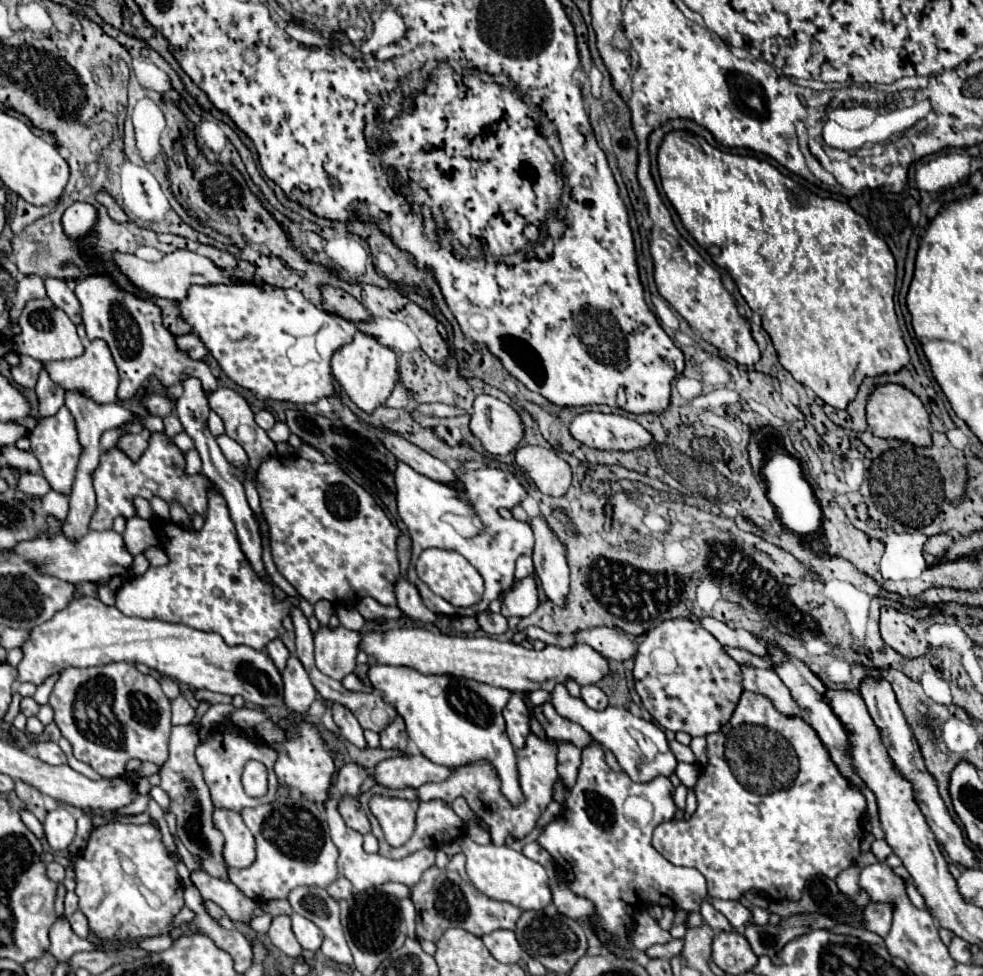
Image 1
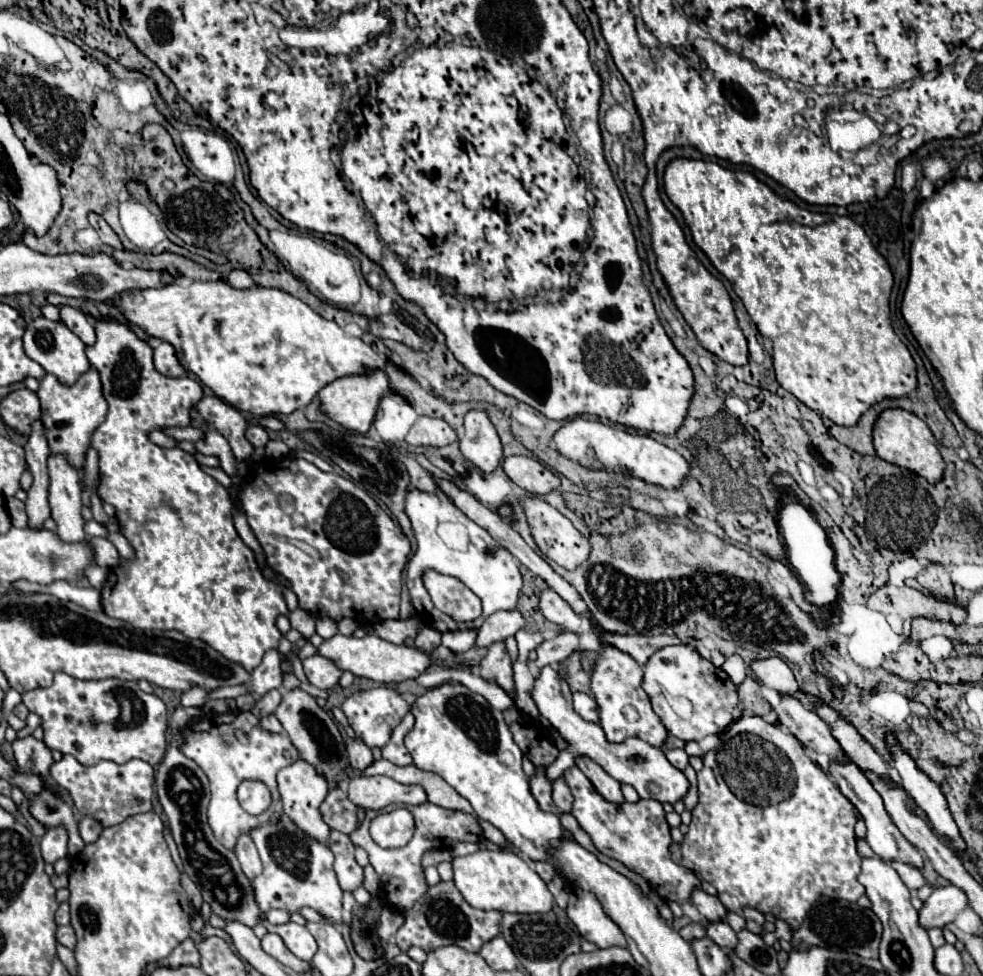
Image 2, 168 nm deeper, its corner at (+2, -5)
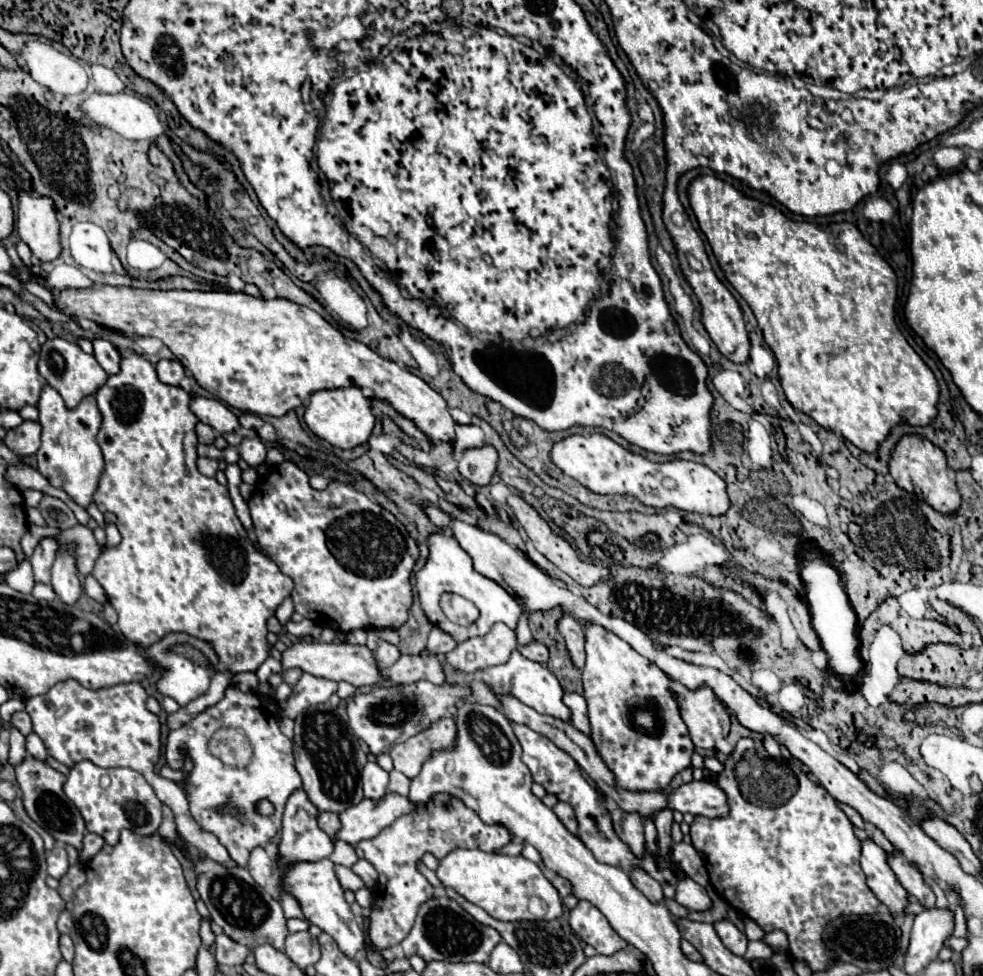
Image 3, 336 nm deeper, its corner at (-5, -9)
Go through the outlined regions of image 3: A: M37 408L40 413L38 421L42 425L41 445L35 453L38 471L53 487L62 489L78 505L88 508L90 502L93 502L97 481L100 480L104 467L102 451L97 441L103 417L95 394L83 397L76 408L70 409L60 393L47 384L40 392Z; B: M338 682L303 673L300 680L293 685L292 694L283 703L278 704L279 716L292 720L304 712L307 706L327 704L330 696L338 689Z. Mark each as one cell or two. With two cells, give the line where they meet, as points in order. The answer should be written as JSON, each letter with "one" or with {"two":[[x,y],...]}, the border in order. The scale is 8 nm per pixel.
{"A":"one","B":"one"}

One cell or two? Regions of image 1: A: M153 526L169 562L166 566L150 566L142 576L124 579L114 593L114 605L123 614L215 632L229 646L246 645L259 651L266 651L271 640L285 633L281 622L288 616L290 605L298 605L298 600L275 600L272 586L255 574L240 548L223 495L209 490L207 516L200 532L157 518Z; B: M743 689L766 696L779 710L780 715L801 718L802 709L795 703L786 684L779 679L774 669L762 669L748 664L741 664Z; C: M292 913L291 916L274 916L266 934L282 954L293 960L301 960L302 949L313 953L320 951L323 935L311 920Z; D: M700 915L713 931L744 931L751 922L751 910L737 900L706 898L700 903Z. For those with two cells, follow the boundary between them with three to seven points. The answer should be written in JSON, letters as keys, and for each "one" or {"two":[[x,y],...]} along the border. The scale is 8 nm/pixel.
{"A":"one","B":"one","C":{"two":[[290,916],[291,930],[302,948]]},"D":{"two":[[710,899],[710,902],[735,930]]}}

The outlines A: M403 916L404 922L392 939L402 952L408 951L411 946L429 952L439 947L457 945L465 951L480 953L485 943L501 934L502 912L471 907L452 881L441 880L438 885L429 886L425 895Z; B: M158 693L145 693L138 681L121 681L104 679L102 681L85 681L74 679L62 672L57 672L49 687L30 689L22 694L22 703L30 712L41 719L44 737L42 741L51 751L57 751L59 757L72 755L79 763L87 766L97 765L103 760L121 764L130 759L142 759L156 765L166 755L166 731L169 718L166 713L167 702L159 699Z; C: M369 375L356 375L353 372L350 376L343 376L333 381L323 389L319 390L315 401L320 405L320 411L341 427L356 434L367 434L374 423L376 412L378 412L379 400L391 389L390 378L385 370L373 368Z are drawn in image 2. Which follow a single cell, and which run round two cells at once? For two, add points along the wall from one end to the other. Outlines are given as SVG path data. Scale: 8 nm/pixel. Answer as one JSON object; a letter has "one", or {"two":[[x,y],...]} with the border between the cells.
{"A":"one","B":"one","C":"one"}

